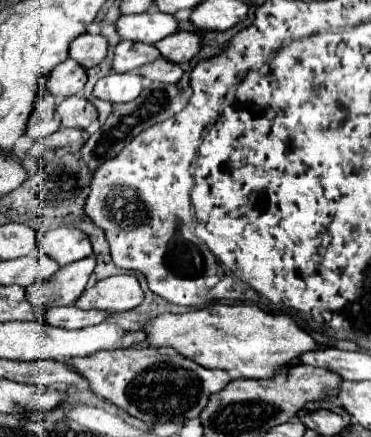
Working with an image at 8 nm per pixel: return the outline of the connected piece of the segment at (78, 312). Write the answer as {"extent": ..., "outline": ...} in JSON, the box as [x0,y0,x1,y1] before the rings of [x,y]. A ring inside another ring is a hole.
{"extent":[41,306,109,330],"outline":[[[63,306],[63,308],[49,308],[41,316],[51,326],[61,326],[61,328],[67,328],[67,330],[75,330],[75,328],[87,328],[87,326],[105,322],[109,318],[109,312],[105,312],[105,310],[81,310],[81,308],[75,308],[75,306]]]}

